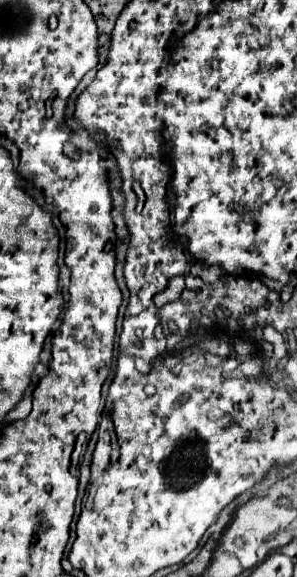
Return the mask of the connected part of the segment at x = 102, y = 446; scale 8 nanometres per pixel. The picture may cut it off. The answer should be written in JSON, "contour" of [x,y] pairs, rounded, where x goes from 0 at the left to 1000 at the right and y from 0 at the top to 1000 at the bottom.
{"contour":[[[333,764],[333,768],[327,768],[327,778],[320,778],[320,785],[313,785],[313,799],[333,799],[333,802],[374,799],[374,802],[387,802],[387,799],[374,795],[374,782],[380,782],[374,764]]]}

